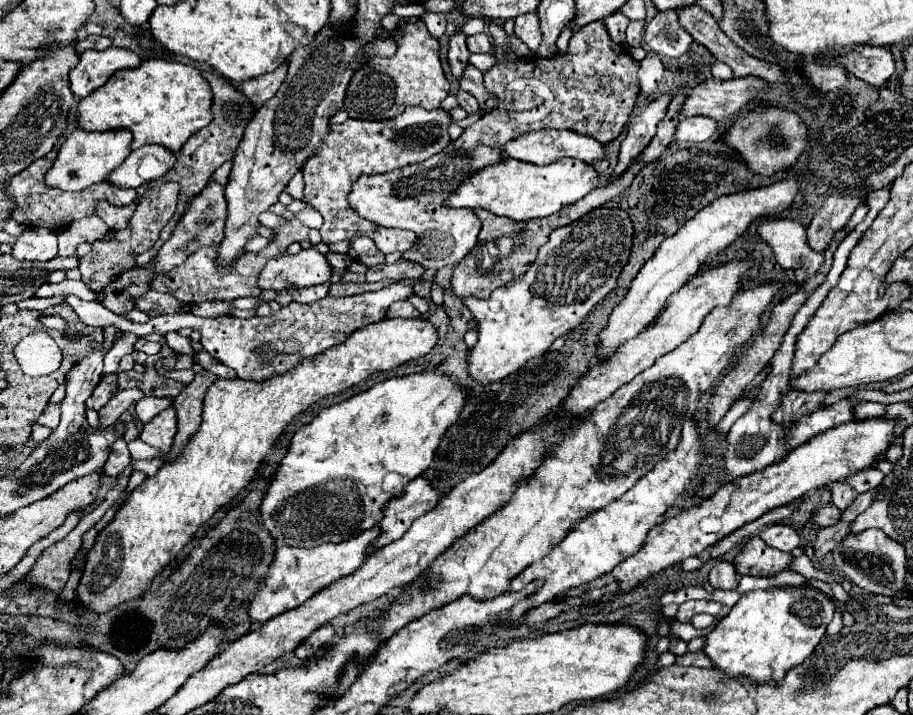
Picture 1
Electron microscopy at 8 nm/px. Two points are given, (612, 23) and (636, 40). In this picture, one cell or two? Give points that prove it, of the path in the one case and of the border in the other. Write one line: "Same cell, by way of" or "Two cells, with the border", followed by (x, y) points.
Two cells, with the border (626, 46), (626, 30), (627, 27), (630, 25), (631, 21)

